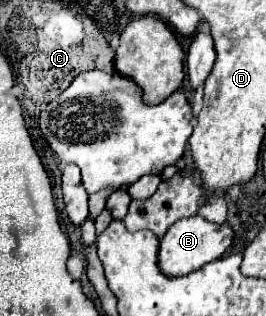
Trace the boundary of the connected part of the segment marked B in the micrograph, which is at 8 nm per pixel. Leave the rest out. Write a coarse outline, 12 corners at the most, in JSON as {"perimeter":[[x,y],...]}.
{"perimeter":[[200,215],[160,237],[158,267],[186,275],[218,259],[234,233]]}

